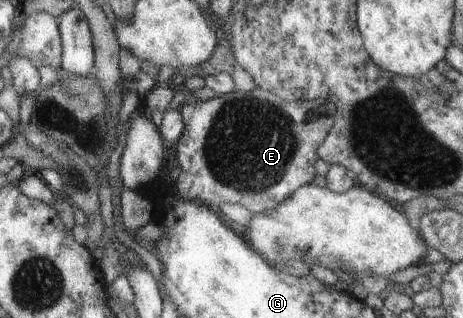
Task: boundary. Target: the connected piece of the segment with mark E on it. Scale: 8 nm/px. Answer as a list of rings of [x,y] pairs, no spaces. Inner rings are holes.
[[[254,88],[248,92],[233,90],[225,95],[200,102],[194,100],[179,107],[183,120],[183,134],[177,140],[177,159],[181,168],[179,180],[175,183],[175,196],[183,200],[196,200],[209,204],[211,209],[223,203],[237,203],[249,213],[269,212],[277,208],[281,200],[291,196],[297,188],[311,184],[316,172],[314,164],[319,144],[334,126],[334,116],[313,116],[308,110],[309,100],[281,100],[273,92]]]

